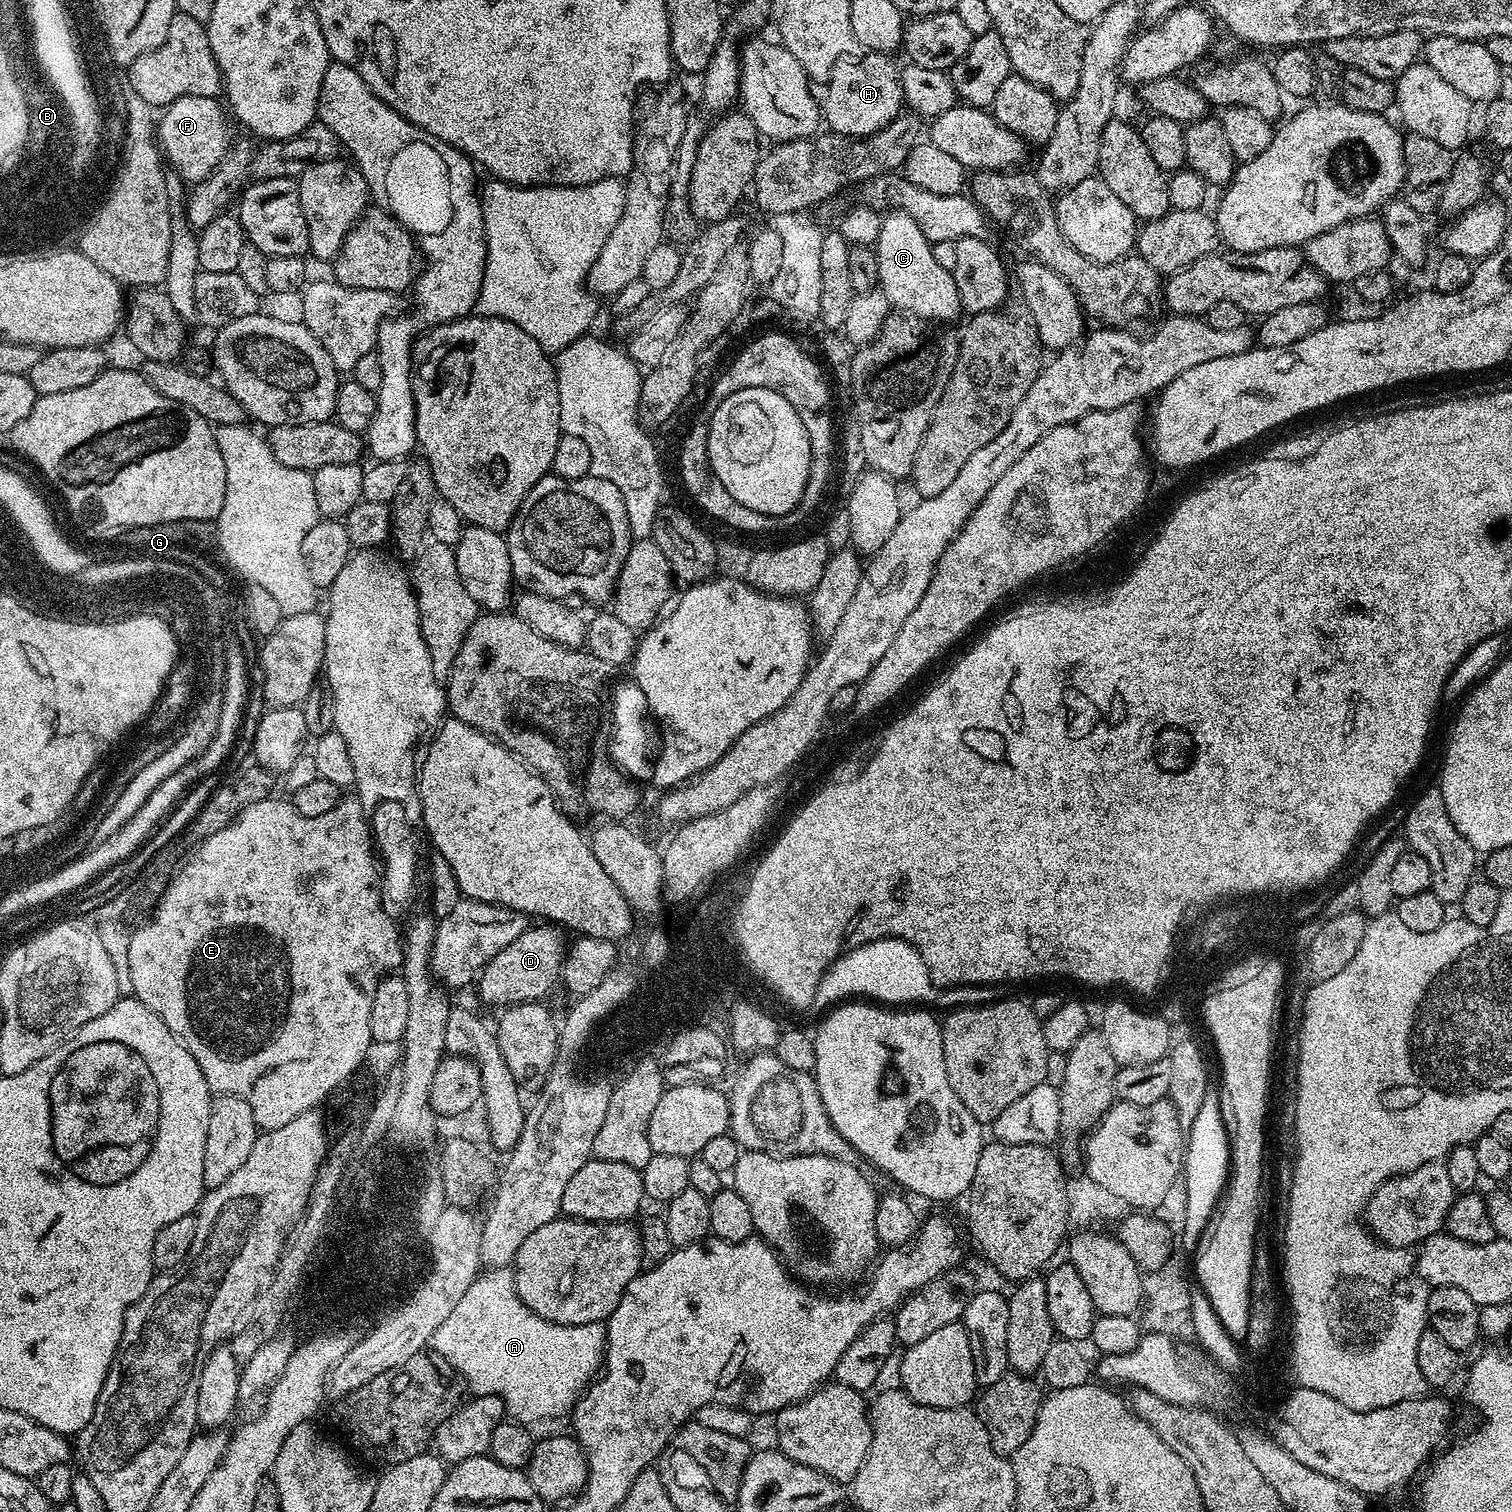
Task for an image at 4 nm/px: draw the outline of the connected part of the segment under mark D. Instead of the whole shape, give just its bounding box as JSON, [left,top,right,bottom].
[479,922,566,1006]

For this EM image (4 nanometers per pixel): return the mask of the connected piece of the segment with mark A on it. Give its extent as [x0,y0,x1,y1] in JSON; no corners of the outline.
[431,1267,608,1426]

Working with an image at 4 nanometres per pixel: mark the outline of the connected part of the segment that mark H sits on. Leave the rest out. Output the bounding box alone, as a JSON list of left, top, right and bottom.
[822,52,905,138]

